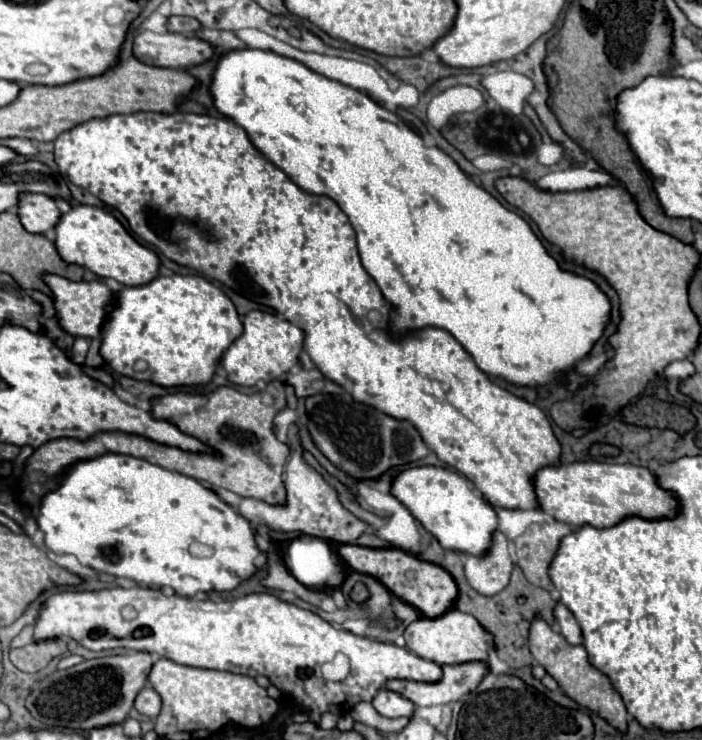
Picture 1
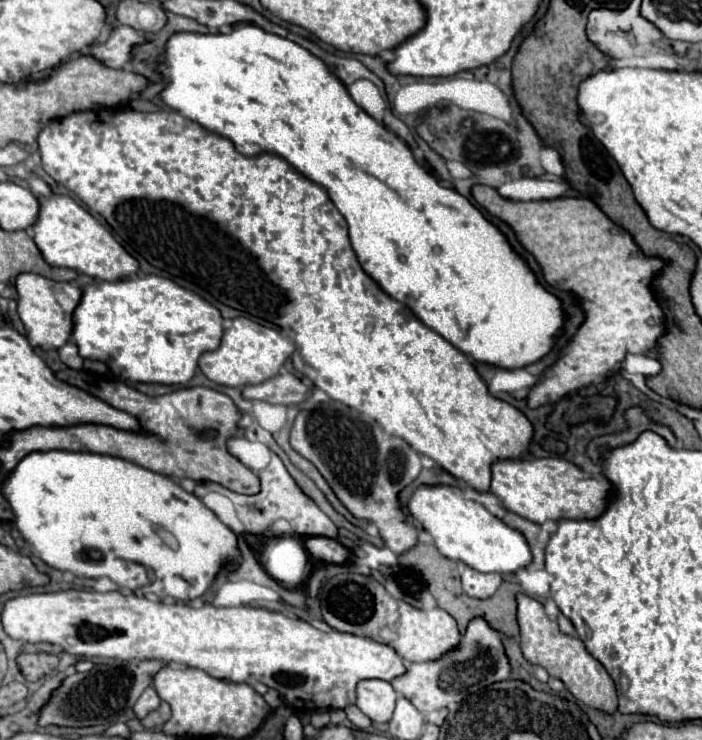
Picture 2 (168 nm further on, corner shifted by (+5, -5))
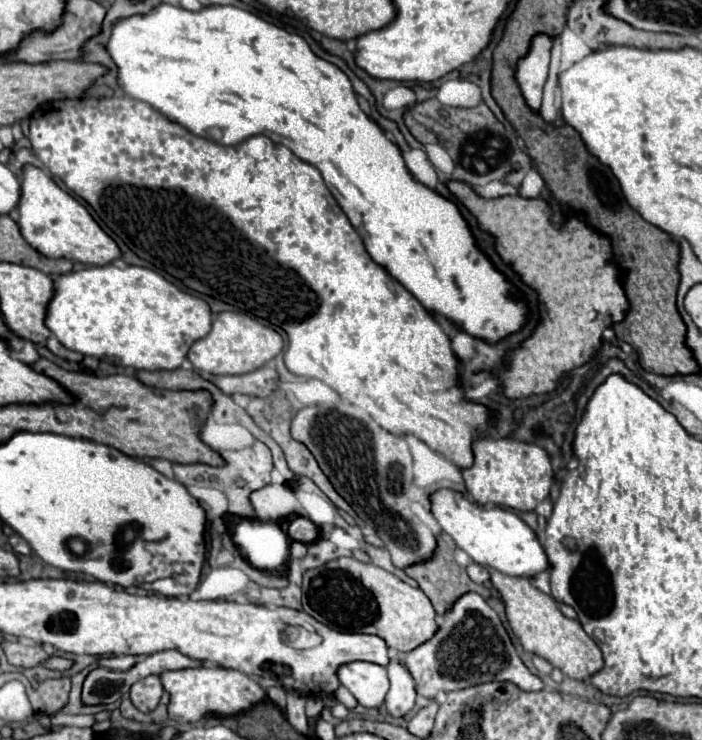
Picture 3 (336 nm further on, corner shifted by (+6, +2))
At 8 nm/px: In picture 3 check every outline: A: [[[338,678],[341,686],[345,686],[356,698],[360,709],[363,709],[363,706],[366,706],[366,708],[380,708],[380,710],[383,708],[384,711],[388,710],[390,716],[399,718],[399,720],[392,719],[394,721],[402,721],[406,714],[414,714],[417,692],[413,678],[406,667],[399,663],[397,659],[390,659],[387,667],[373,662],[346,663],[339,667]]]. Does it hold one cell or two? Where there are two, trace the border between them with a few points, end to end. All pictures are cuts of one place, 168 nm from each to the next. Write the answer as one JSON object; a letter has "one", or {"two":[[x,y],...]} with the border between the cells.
{"A":{"two":[[386,667],[389,687],[385,694],[383,708]]}}

